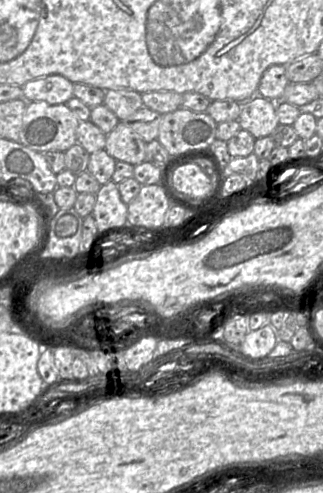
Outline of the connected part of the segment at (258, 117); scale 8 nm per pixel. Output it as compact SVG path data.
M255 95L241 104L241 112L238 118L241 129L248 131L256 139L271 136L279 125L276 102Z

